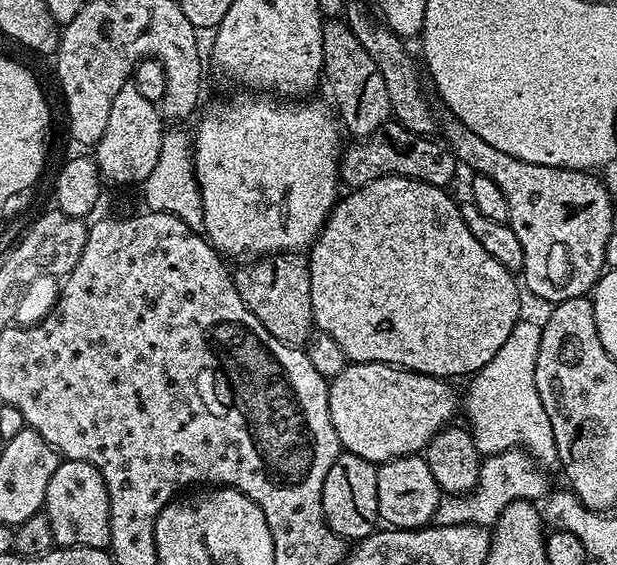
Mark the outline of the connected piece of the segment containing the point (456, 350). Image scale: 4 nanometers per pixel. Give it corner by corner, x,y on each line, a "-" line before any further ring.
378,178
364,186
356,186
350,192
344,193
335,203
335,207
327,216
327,222
323,231
316,238
315,243
309,247
308,270
309,270
309,295
312,296
312,320
320,330
329,332
341,352
352,363
357,362
384,362
390,366
398,366
401,370
412,370
418,374
431,374
435,378
444,380
456,380
462,374
474,376
478,370
485,368
501,344
509,340
509,332
521,321
519,316
520,283
512,271
506,270
481,244
477,236
469,232
469,224
459,211
460,203
454,202
447,195
448,191
442,186
425,184
412,178

